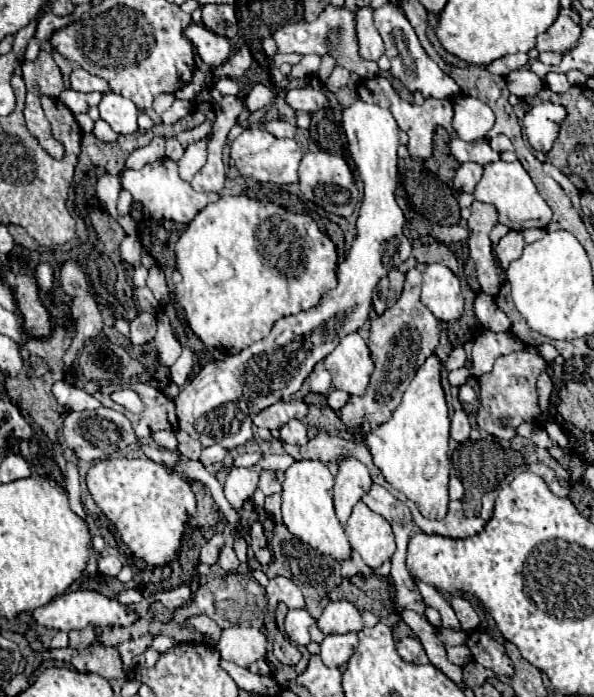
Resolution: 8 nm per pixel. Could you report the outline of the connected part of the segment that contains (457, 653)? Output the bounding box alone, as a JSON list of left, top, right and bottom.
[447,645,471,667]

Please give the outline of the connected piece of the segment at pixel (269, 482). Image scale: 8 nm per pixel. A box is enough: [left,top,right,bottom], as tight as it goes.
[257,477,281,495]

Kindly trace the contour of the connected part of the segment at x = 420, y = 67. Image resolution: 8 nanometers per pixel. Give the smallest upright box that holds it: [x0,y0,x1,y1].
[373,3,461,99]

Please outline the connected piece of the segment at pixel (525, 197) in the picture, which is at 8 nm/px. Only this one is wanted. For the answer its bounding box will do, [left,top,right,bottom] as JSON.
[473,161,551,231]

